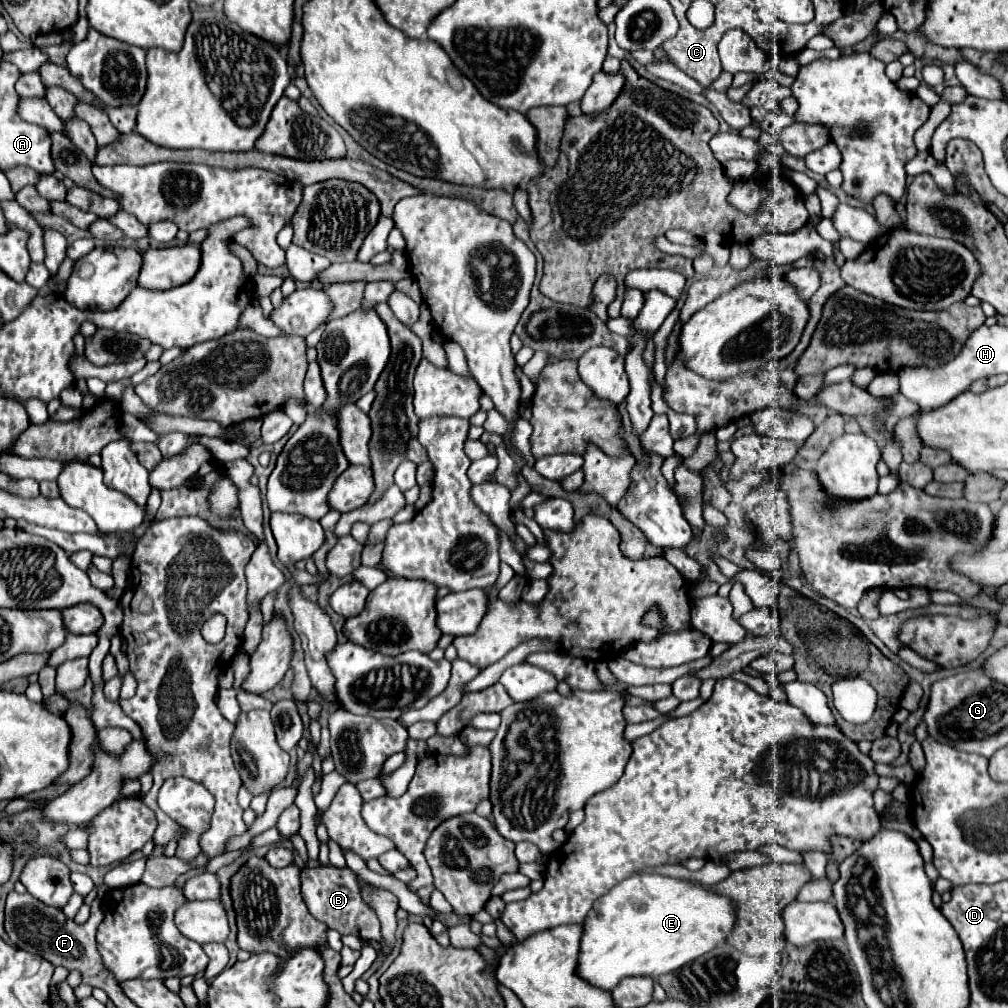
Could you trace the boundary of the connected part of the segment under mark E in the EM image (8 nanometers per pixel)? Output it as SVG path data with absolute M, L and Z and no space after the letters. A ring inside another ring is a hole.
M631 875L609 893L605 893L585 917L585 935L581 937L579 975L595 987L611 991L621 979L635 975L649 975L657 979L663 973L675 971L685 963L713 951L719 943L725 943L737 921L737 909L733 901L703 885L693 885L685 879L673 879L663 875Z

